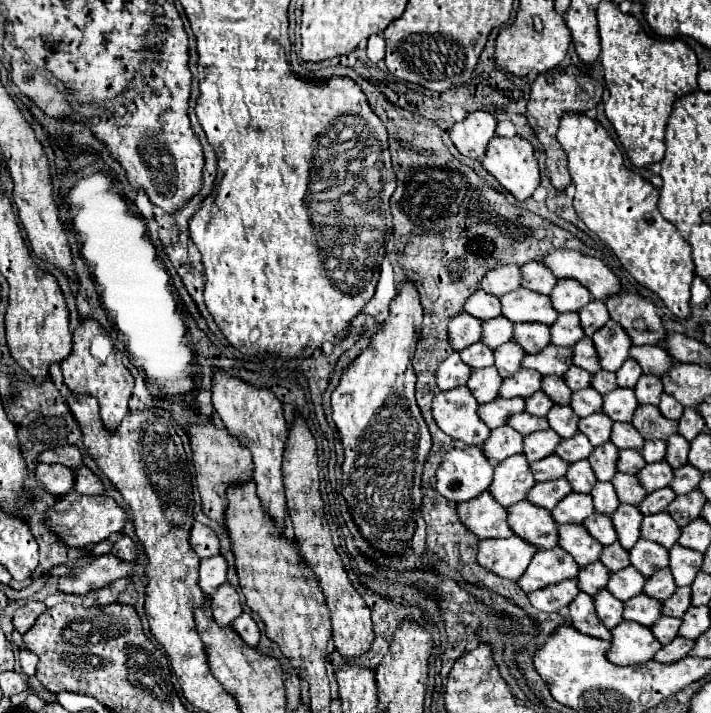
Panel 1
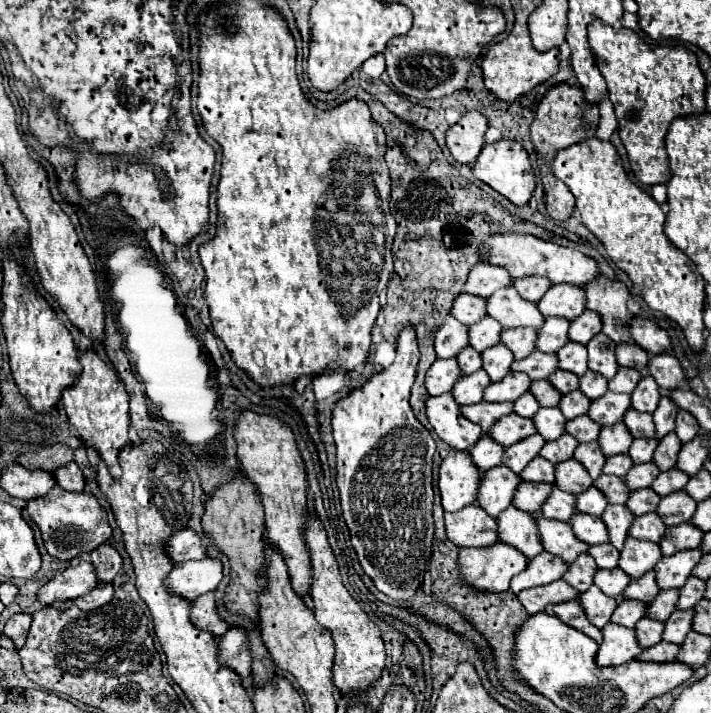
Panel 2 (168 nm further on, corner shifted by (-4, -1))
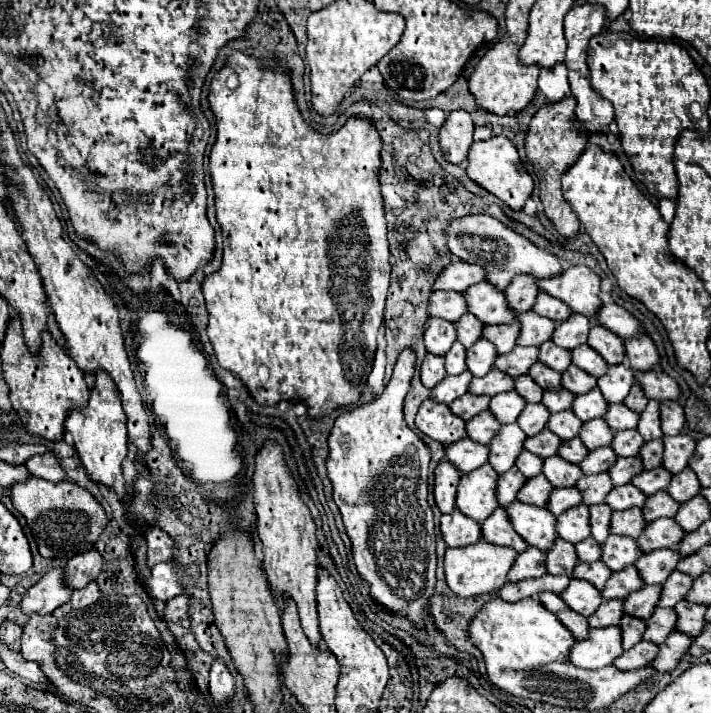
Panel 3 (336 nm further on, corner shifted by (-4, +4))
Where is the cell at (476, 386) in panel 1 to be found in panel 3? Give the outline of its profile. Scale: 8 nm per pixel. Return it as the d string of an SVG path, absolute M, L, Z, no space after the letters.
M462 372L458 376L446 376L442 382L438 382L432 388L432 400L434 402L442 402L442 404L454 402L458 396L468 392L470 380L472 380L470 372Z

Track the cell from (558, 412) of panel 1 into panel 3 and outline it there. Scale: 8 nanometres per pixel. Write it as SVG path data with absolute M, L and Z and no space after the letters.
M526 404L524 410L520 412L516 424L522 428L522 432L526 432L526 436L534 436L546 428L548 416L550 416L550 412L542 404Z

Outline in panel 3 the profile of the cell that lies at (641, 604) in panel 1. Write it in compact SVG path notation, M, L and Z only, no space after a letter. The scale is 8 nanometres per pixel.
M606 600L598 606L598 612L588 618L590 628L606 628L618 626L622 618L622 600Z

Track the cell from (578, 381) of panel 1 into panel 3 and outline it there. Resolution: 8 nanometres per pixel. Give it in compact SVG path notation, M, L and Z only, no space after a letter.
M536 362L530 366L530 378L534 378L534 382L544 388L544 390L552 390L552 388L560 388L560 372Z

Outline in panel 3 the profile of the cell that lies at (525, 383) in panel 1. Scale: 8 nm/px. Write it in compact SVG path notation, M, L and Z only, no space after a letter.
M492 368L484 378L474 378L474 382L470 382L470 388L468 388L470 394L478 394L478 396L480 394L496 396L506 390L514 390L514 378L496 368Z

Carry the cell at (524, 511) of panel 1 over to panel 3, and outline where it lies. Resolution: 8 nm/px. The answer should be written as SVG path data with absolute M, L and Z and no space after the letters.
M496 508L482 524L482 538L496 546L510 546L518 554L526 550L526 542L514 532L510 520L506 520L506 512L502 508Z

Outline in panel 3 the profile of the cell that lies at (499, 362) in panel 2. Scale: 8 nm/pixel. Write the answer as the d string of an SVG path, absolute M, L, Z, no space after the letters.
M480 338L466 350L466 368L472 372L472 376L486 376L494 366L496 356L498 352L494 344L488 344L486 338Z

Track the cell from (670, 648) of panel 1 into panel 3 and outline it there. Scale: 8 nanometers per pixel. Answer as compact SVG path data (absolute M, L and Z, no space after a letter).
M638 642L634 648L622 652L622 656L618 656L614 660L614 666L616 668L622 668L622 670L634 670L634 668L642 668L642 666L648 666L658 654L658 646L652 644L652 642Z

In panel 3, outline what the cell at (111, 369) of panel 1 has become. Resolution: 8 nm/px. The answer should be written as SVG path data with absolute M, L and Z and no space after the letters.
M106 372L96 374L96 386L90 392L88 406L80 410L72 410L72 414L66 418L66 430L74 438L76 452L82 460L82 466L86 468L86 474L92 482L102 484L116 492L118 500L122 502L126 496L126 482L122 478L122 460L128 452L128 436L126 436L126 414L122 410L122 402L116 390L116 384L110 380Z

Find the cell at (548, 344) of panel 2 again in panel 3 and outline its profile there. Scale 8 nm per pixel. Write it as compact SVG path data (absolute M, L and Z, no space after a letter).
M532 310L518 314L518 324L520 324L520 334L516 344L520 346L540 346L542 342L550 340L556 326L552 320L536 316Z

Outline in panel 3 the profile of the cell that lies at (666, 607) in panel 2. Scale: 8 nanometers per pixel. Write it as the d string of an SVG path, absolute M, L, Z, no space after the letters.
M642 586L638 592L630 592L630 596L624 598L624 614L648 620L656 608L660 592L662 586Z

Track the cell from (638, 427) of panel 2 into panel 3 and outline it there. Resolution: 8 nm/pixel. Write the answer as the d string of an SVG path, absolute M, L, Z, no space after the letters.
M610 404L604 420L612 430L626 430L626 428L634 428L638 424L638 414L632 412L630 408L626 408L624 404Z

